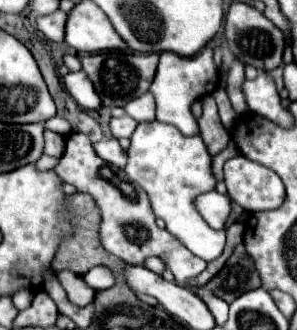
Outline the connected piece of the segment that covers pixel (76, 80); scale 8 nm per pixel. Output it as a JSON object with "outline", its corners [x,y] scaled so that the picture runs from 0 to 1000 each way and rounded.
{"outline":[[[276,212],[269,218],[229,218],[209,242],[215,242],[222,273],[263,309],[269,327],[283,327],[283,333],[330,333],[337,327],[337,297],[316,279],[310,248],[296,242],[296,230]]]}

